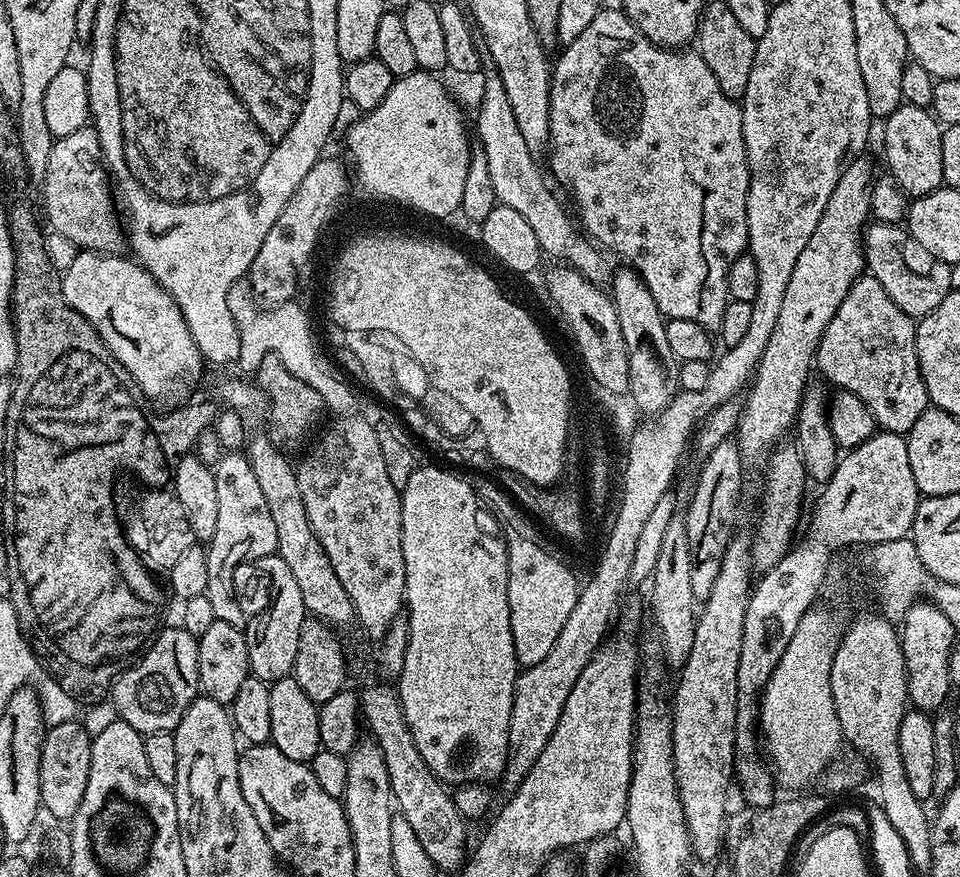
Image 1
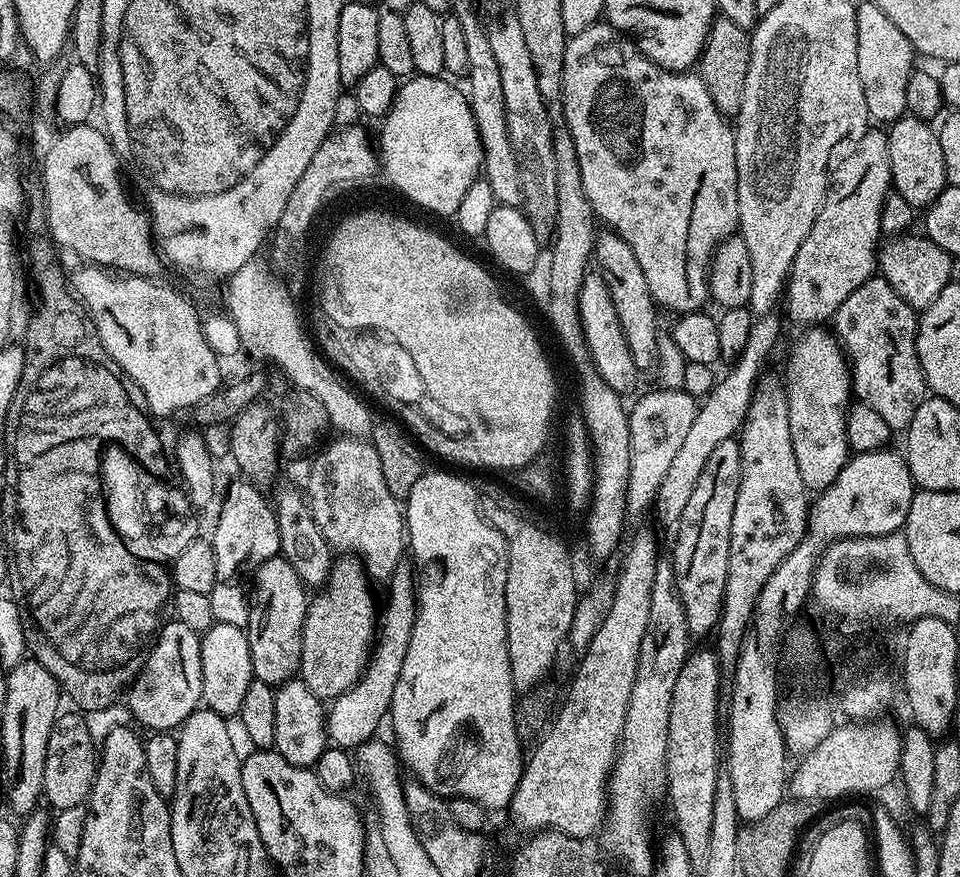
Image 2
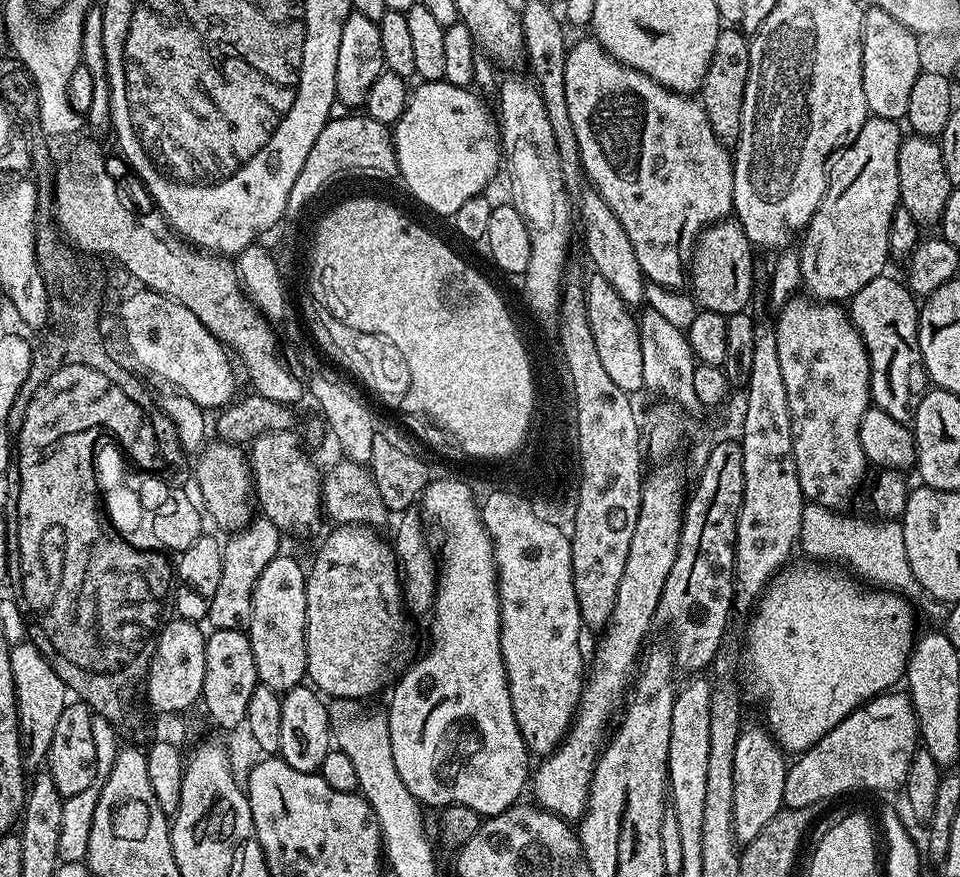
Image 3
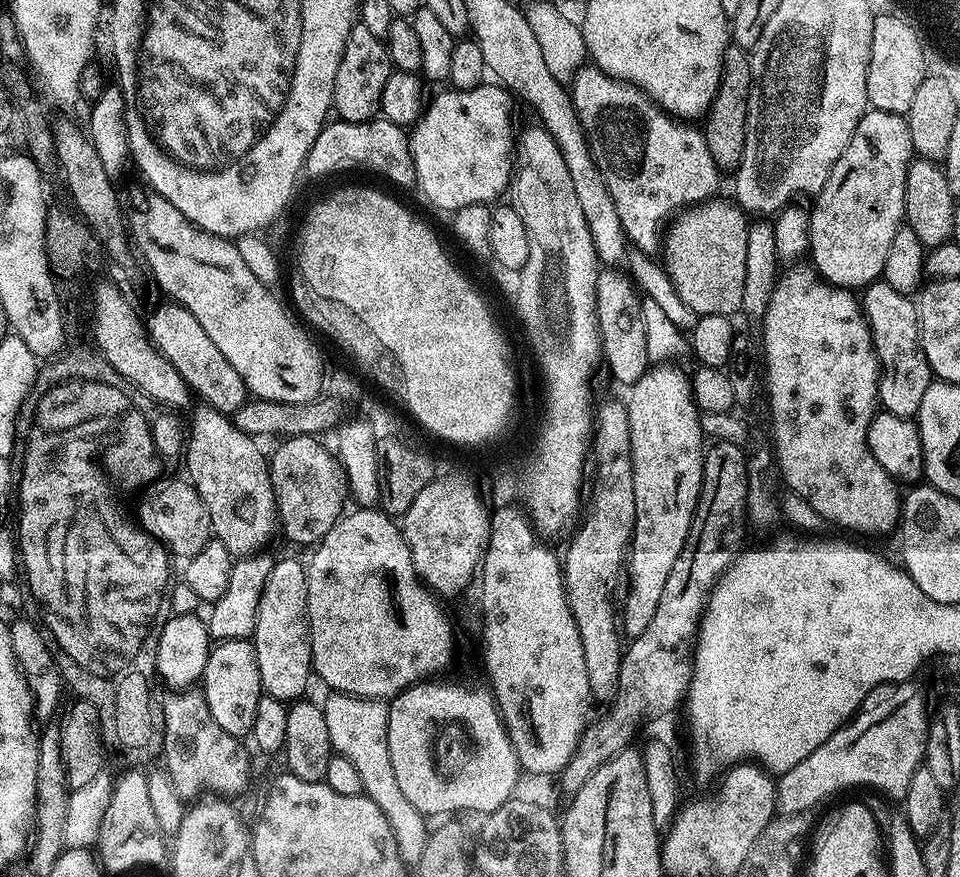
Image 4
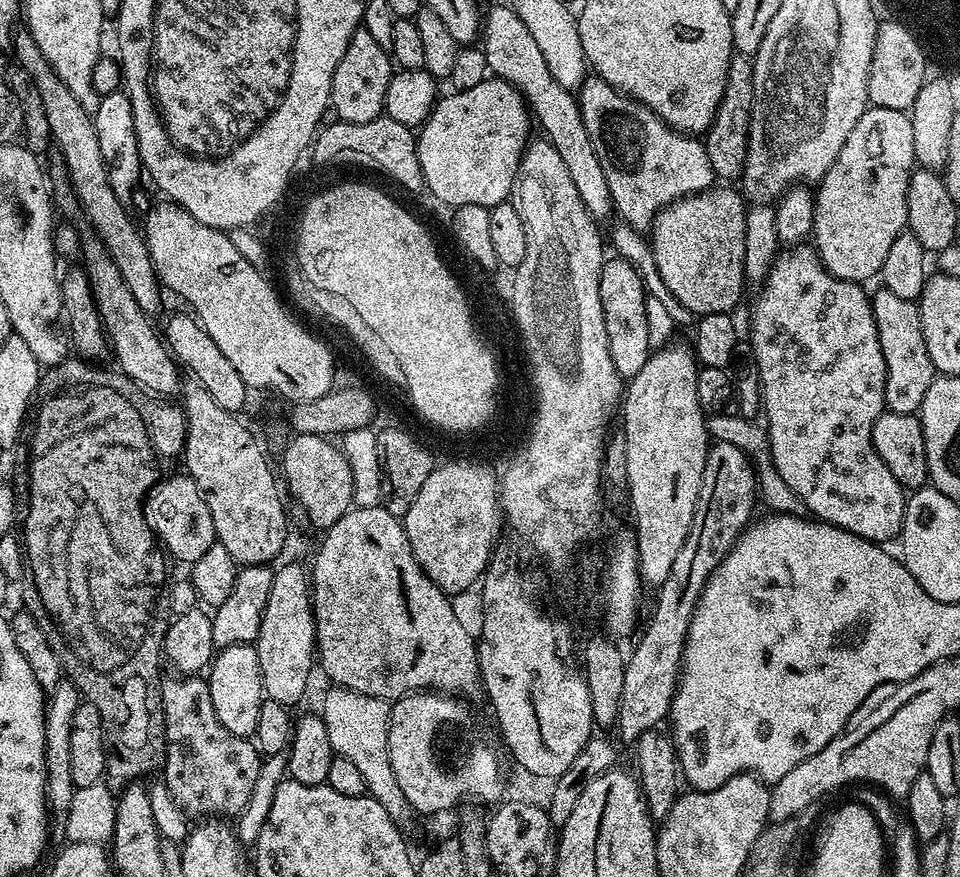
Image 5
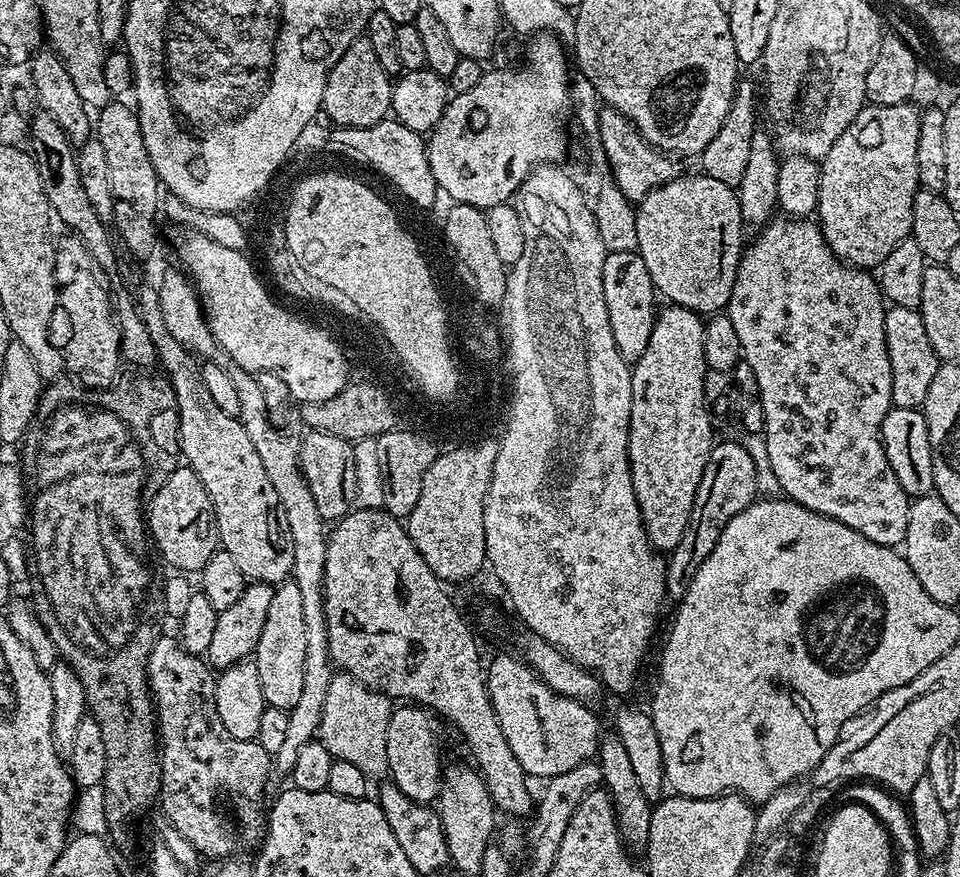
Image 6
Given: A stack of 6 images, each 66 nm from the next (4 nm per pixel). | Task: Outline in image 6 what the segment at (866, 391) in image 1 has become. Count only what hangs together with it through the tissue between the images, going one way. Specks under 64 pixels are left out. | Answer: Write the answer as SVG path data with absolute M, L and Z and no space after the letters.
M892 306L884 313L886 330L886 350L890 354L890 374L892 375L892 407L923 409L926 394L934 383L942 359L930 344L925 323L919 311L906 306Z

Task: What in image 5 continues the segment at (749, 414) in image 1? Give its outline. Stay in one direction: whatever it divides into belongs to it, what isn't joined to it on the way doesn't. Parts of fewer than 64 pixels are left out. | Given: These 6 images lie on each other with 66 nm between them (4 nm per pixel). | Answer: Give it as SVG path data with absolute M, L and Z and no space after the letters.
M869 106L858 118L854 130L850 130L850 138L846 138L846 146L838 154L834 166L819 181L815 189L816 213L814 226L810 233L820 261L830 274L843 280L865 282L879 277L882 262L886 262L886 253L890 250L894 238L905 231L908 215L906 214L906 190L917 167L914 154L914 126L908 112L902 110L886 110Z

